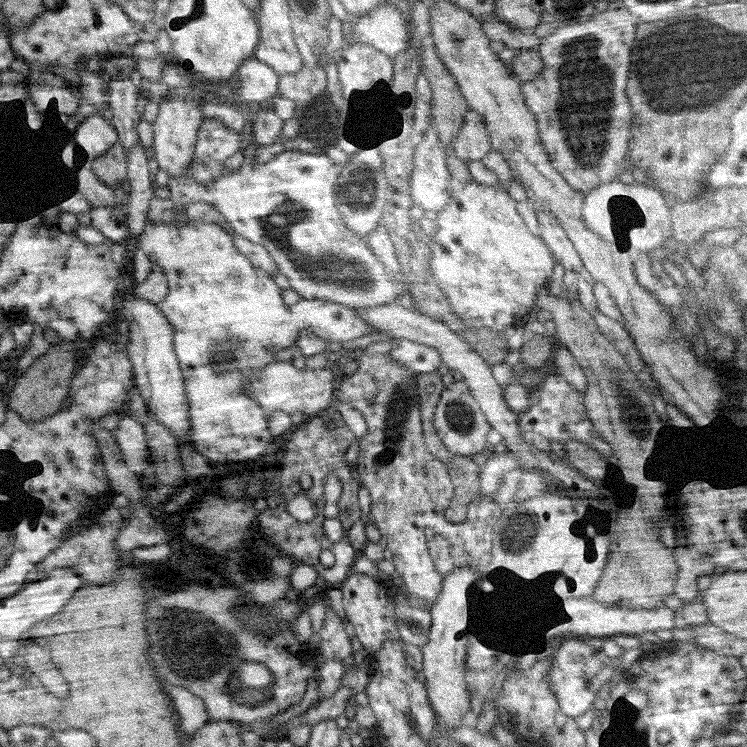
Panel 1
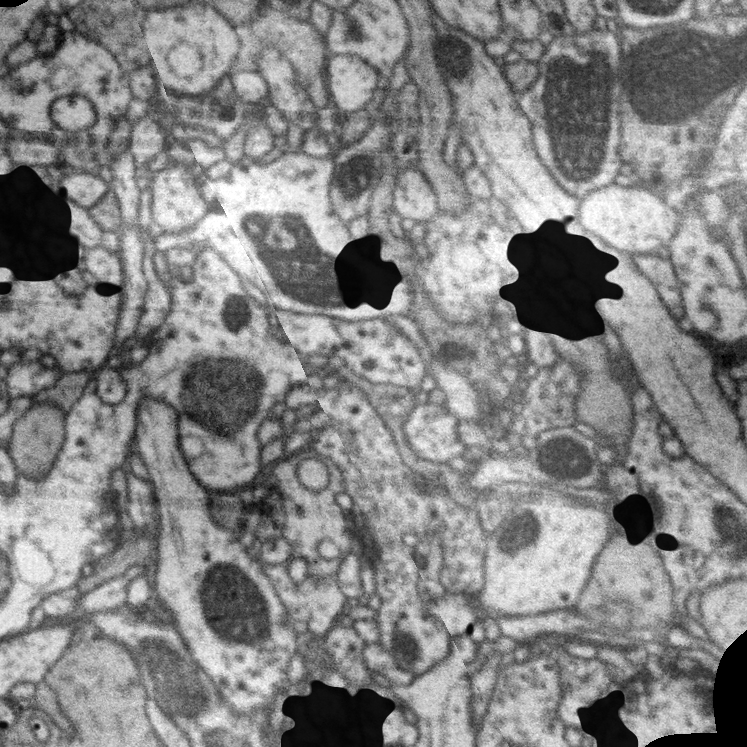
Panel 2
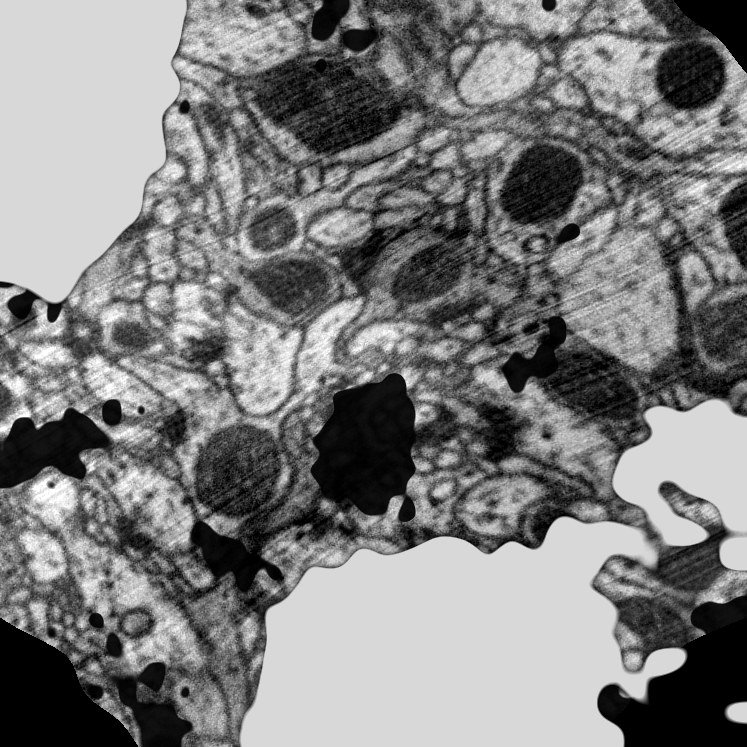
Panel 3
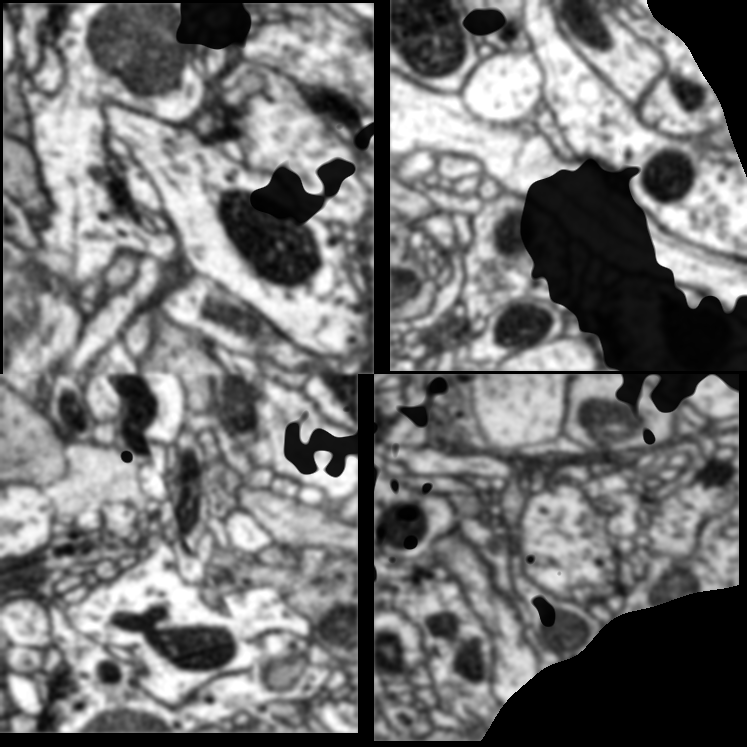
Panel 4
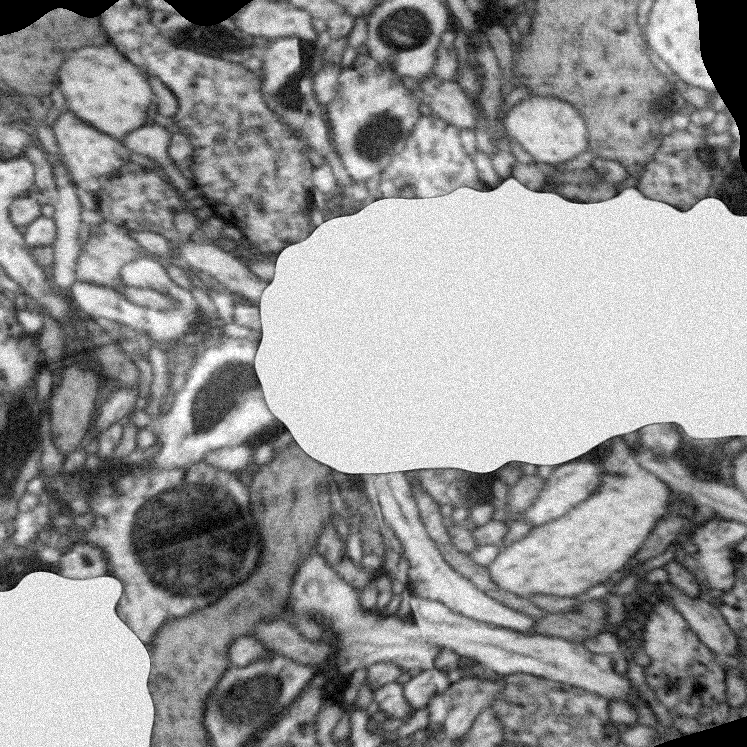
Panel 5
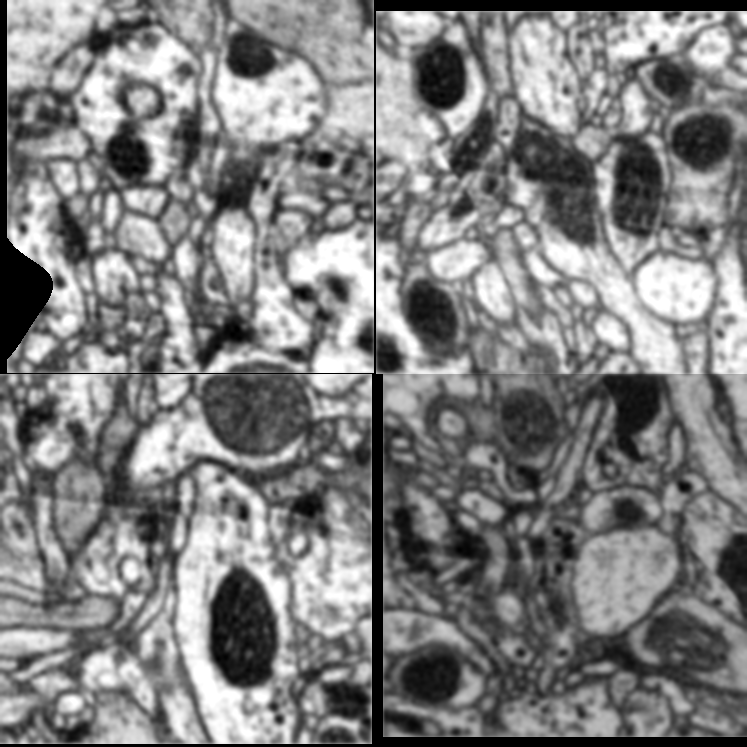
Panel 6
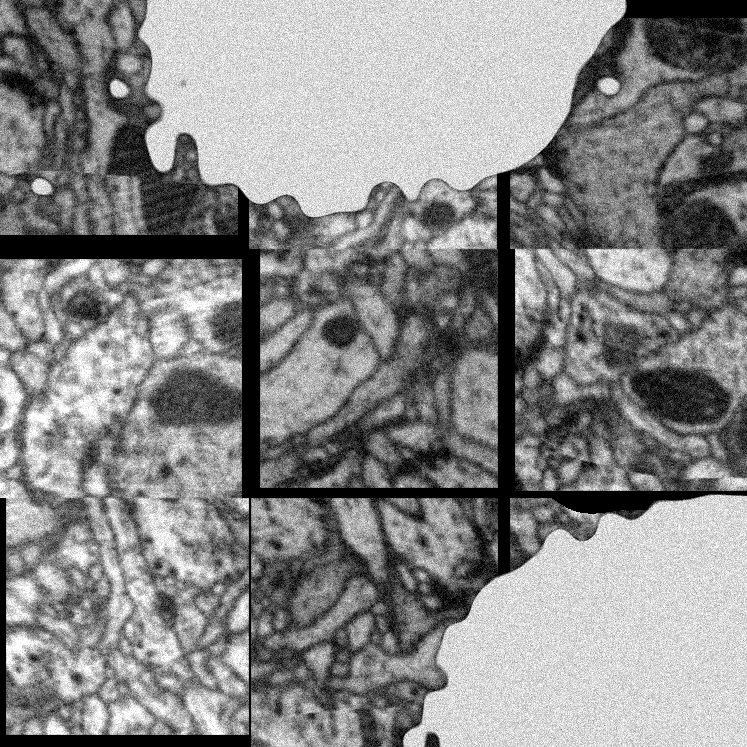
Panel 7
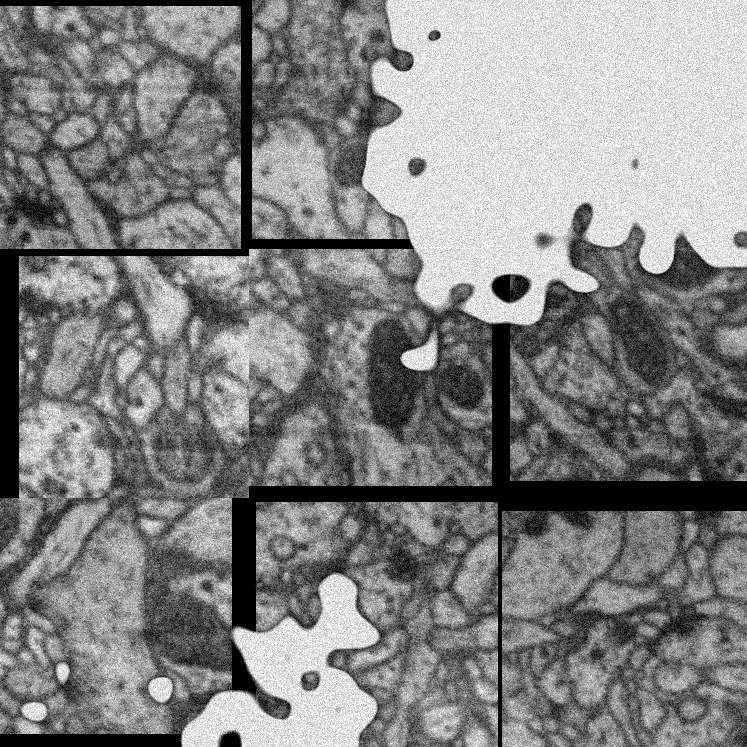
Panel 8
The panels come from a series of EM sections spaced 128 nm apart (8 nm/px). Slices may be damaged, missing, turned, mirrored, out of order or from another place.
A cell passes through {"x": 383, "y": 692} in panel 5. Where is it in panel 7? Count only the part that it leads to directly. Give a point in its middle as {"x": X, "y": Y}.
{"x": 96, "y": 721}

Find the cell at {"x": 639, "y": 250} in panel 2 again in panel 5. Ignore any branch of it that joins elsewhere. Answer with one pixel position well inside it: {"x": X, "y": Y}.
{"x": 547, "y": 130}

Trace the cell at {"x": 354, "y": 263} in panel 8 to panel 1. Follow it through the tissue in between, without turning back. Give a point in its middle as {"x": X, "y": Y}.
{"x": 402, "y": 323}

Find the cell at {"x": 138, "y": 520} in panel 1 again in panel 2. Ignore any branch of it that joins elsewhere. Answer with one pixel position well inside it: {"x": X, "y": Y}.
{"x": 112, "y": 594}

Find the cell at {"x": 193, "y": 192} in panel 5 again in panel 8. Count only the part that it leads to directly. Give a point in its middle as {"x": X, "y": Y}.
{"x": 234, "y": 63}

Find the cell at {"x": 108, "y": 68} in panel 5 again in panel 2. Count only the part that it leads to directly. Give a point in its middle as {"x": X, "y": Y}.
{"x": 198, "y": 27}

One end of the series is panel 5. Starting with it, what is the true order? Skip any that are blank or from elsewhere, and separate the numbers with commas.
5, 7, 8, 1, 2, 4, 6, 3

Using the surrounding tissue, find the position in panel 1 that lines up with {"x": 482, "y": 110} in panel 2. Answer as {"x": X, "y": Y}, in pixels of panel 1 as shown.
{"x": 493, "y": 107}

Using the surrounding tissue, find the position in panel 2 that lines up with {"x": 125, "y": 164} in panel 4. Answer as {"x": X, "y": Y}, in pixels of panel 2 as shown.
{"x": 142, "y": 497}

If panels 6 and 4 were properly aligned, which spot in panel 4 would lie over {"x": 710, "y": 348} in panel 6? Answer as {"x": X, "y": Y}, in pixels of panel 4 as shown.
{"x": 564, "y": 118}

